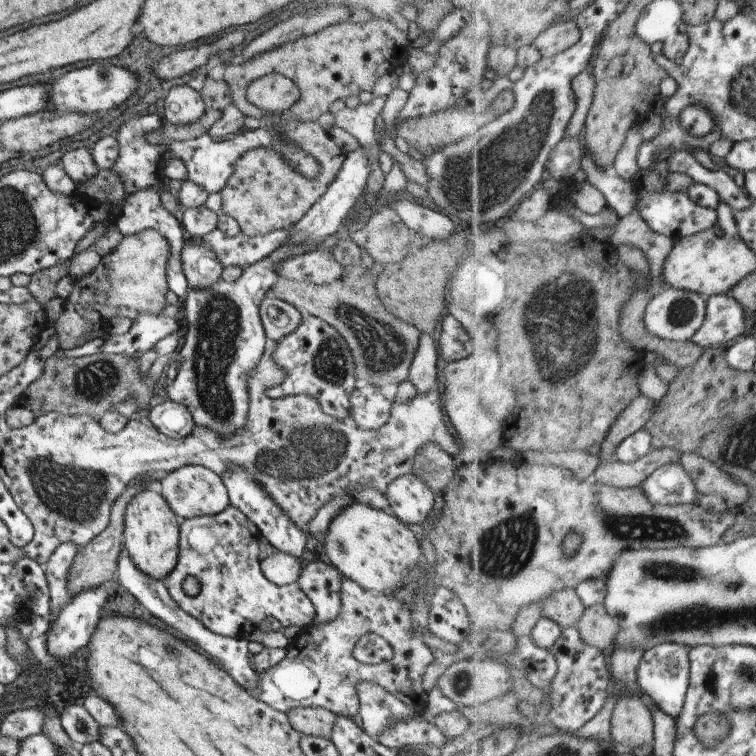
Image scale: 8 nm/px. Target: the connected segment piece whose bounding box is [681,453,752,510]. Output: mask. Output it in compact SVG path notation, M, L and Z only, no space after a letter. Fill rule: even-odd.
M688 453L684 454L681 462L696 481L700 495L721 494L728 501L730 510L739 510L750 500L750 487L736 480L712 460Z

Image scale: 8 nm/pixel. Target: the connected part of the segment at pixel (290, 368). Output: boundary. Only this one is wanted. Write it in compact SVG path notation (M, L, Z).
M311 315L294 332L278 342L274 351L276 364L286 370L282 384L267 388L266 396L277 399L290 395L310 395L319 400L325 413L341 421L349 422L351 416L351 396L356 389L353 354L344 337L331 324Z

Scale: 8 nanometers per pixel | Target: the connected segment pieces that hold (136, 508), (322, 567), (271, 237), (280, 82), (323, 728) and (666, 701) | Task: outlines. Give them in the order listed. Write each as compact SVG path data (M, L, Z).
M148 488L138 491L125 510L123 544L131 561L142 572L155 579L164 578L174 570L179 555L179 525L181 518L172 510L168 501Z
M312 561L301 570L298 584L315 608L312 626L331 623L341 611L343 575L333 565Z
M216 228L202 237L202 244L216 253L223 268L247 266L262 260L274 250L283 247L291 237L288 229L274 230L265 235L255 237L240 233L230 237Z
M272 73L253 80L246 90L246 98L266 112L279 113L299 99L299 86L287 76Z
M318 707L295 708L287 713L289 723L302 735L330 739L337 714Z
M660 643L654 649L646 651L639 664L638 676L642 690L646 691L664 712L675 716L677 720L687 703L691 666L691 648L680 643Z

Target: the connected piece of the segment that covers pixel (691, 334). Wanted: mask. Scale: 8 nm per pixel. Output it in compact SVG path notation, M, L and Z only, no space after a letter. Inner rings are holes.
M670 287L657 294L648 305L645 319L647 327L657 337L686 342L694 340L707 317L708 297L699 292Z

